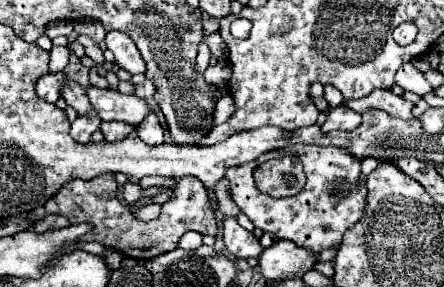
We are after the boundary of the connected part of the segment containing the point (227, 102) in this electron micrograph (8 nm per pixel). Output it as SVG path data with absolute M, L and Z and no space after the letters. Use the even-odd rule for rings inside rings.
M231 95L221 97L221 101L219 101L217 107L215 107L215 125L221 125L221 123L225 123L227 119L231 119L233 113L235 113L235 105L233 105Z

